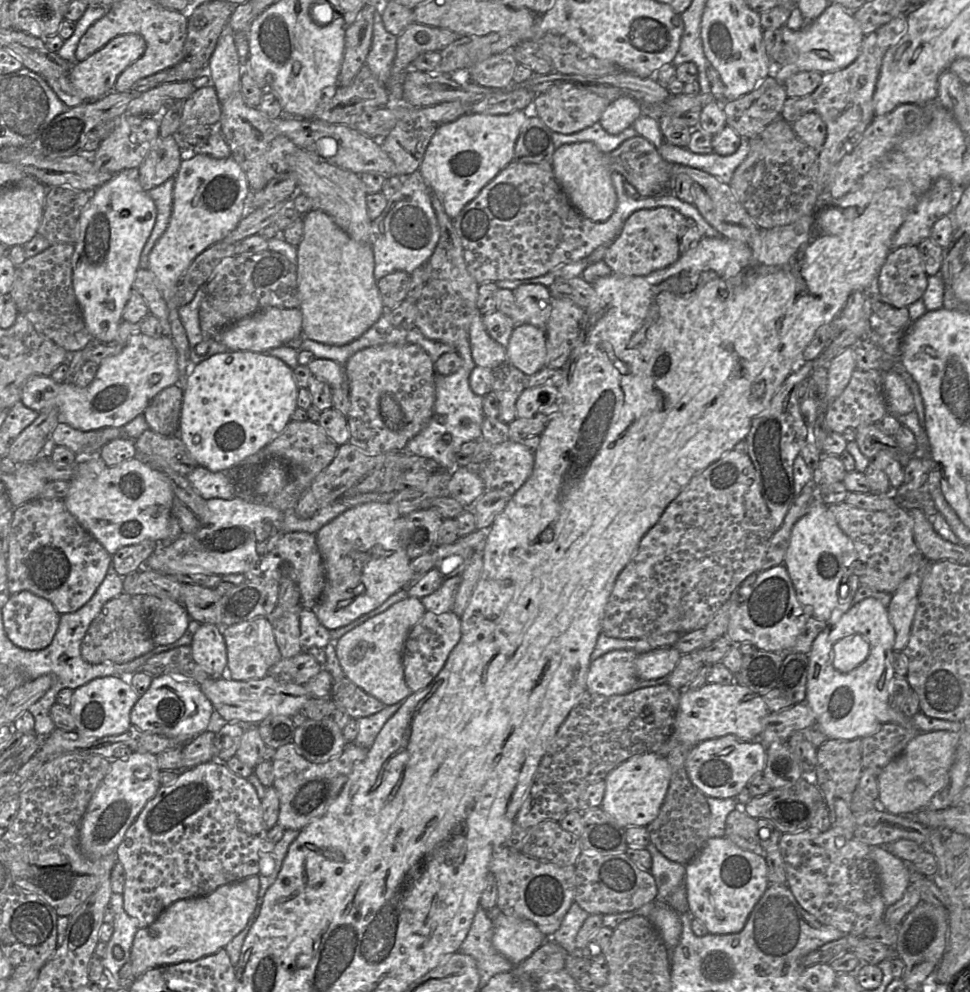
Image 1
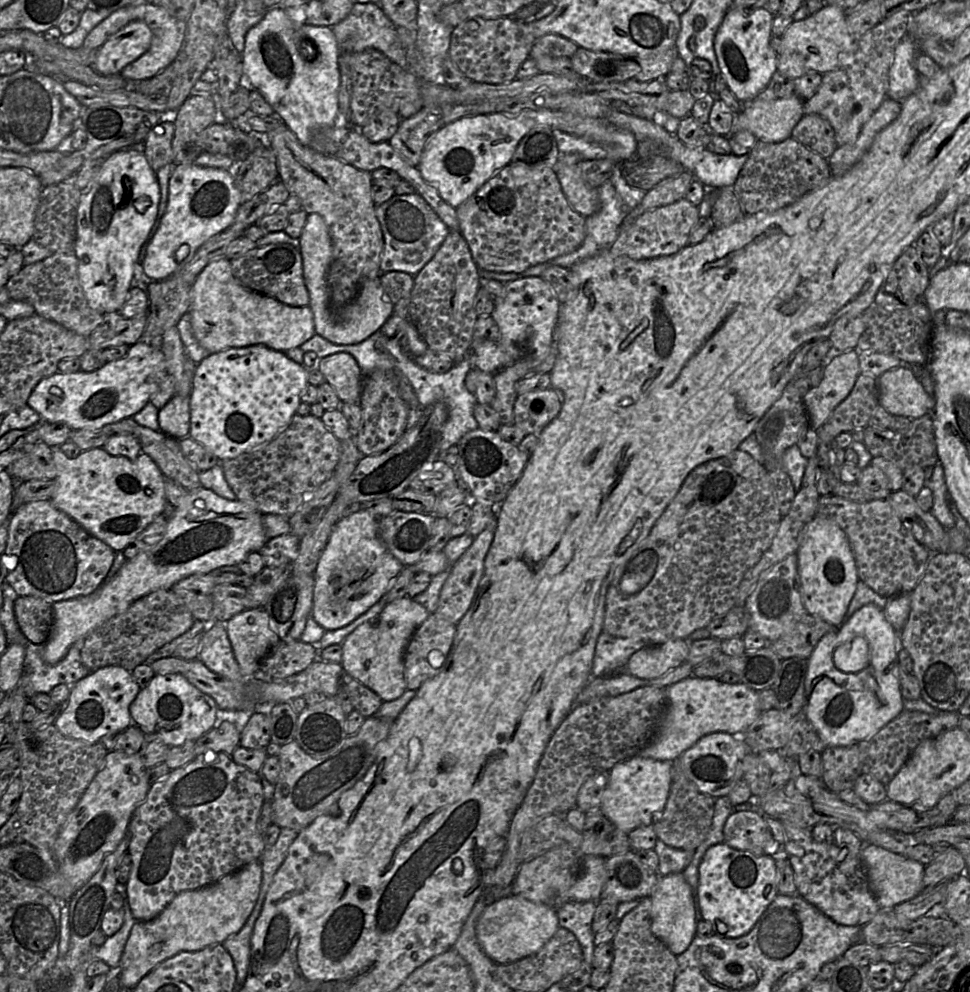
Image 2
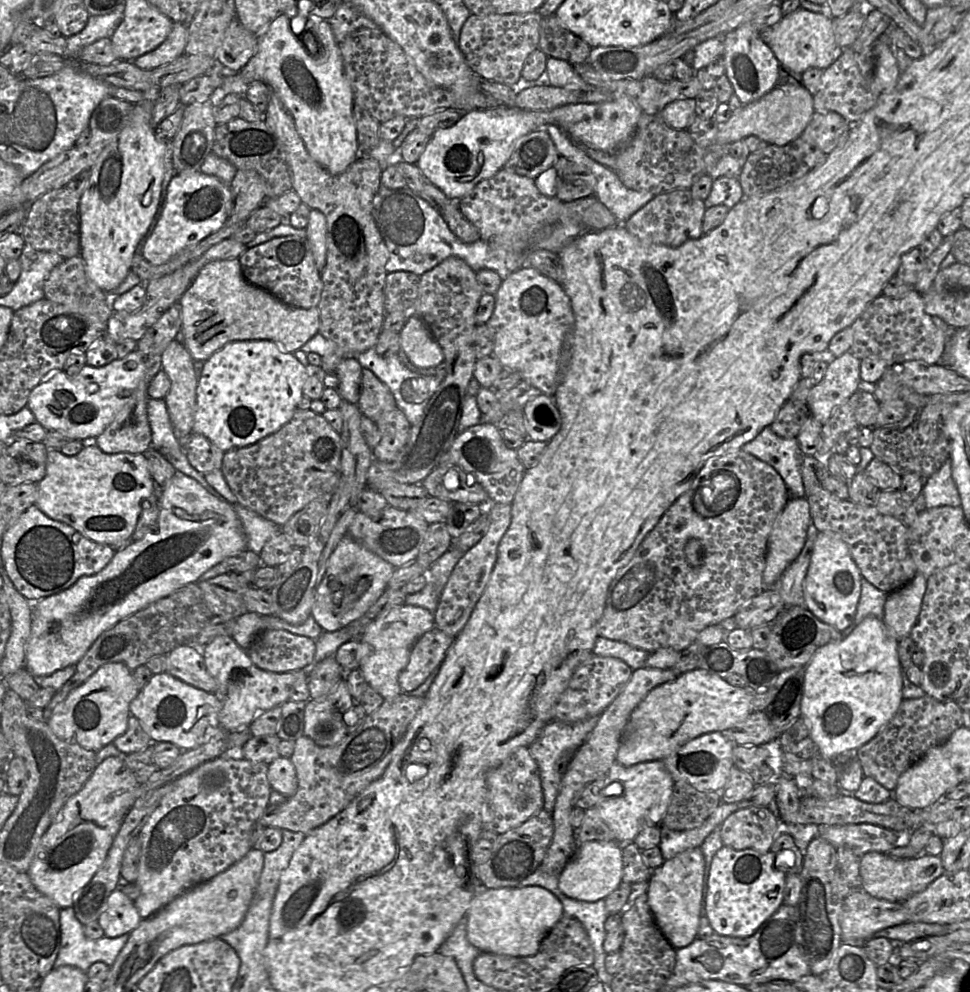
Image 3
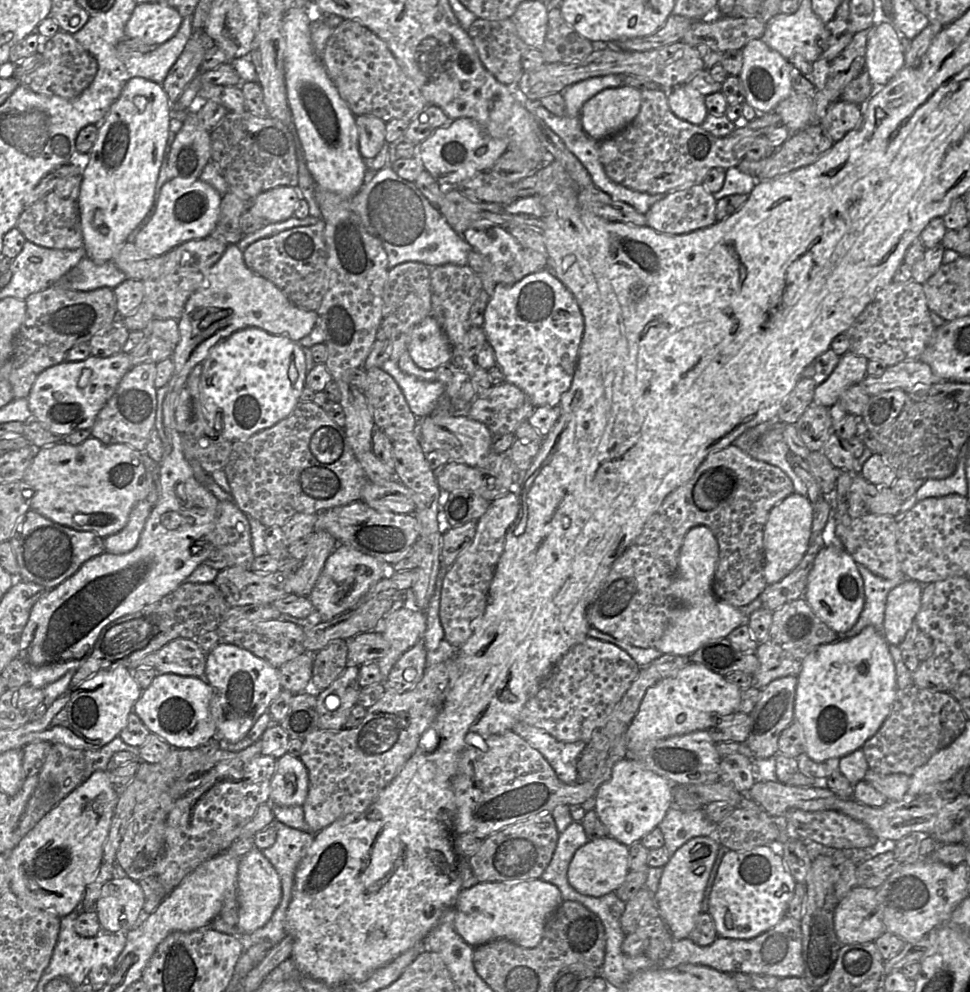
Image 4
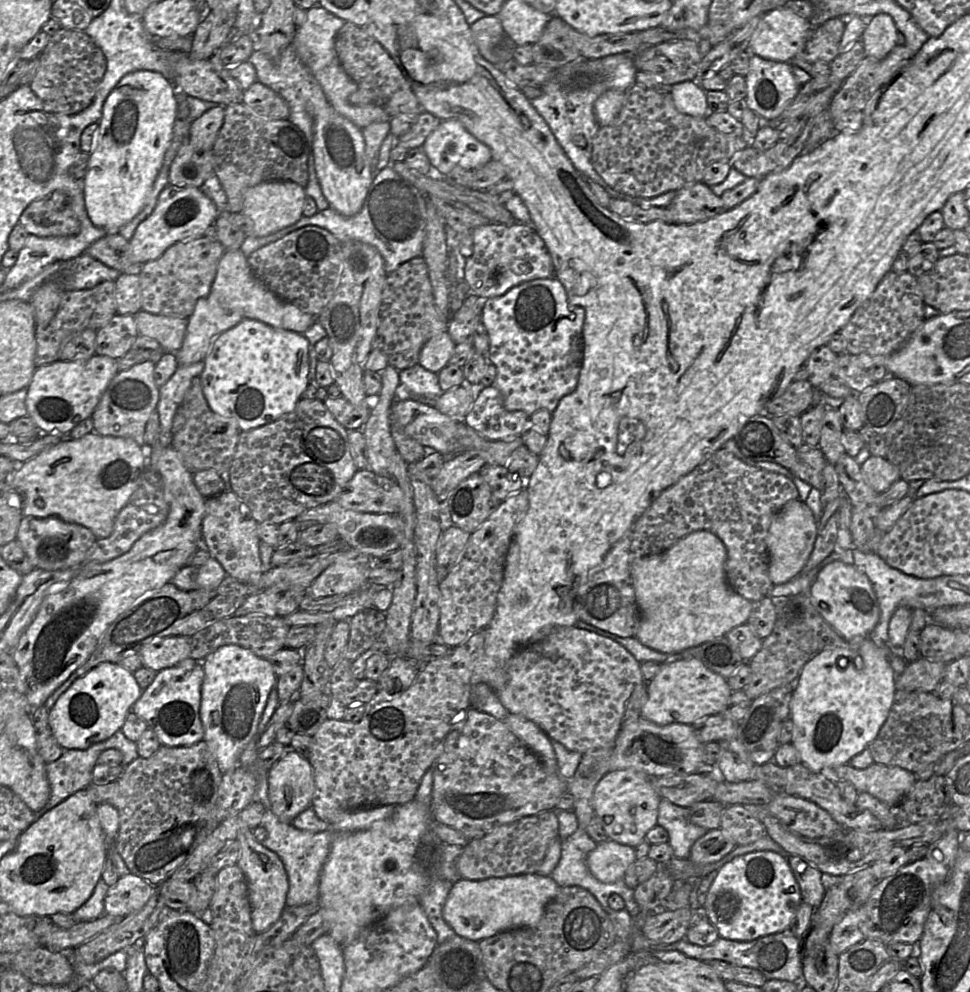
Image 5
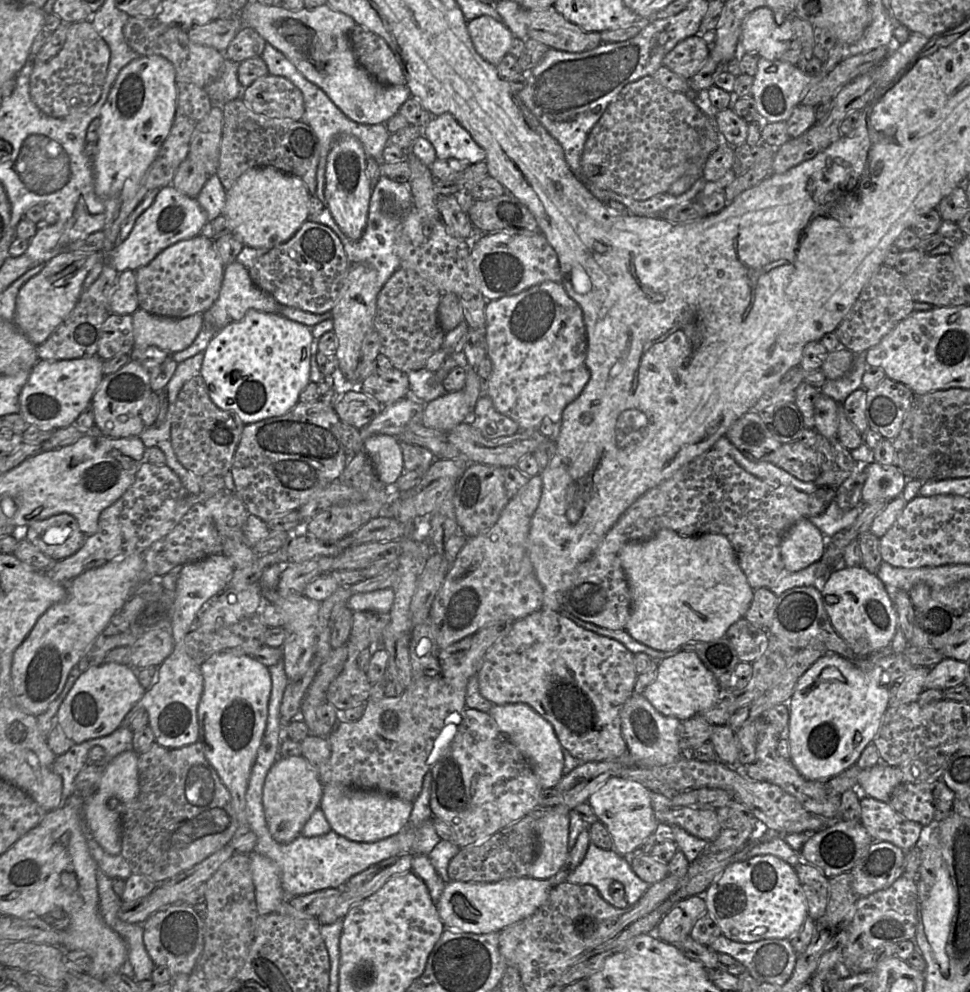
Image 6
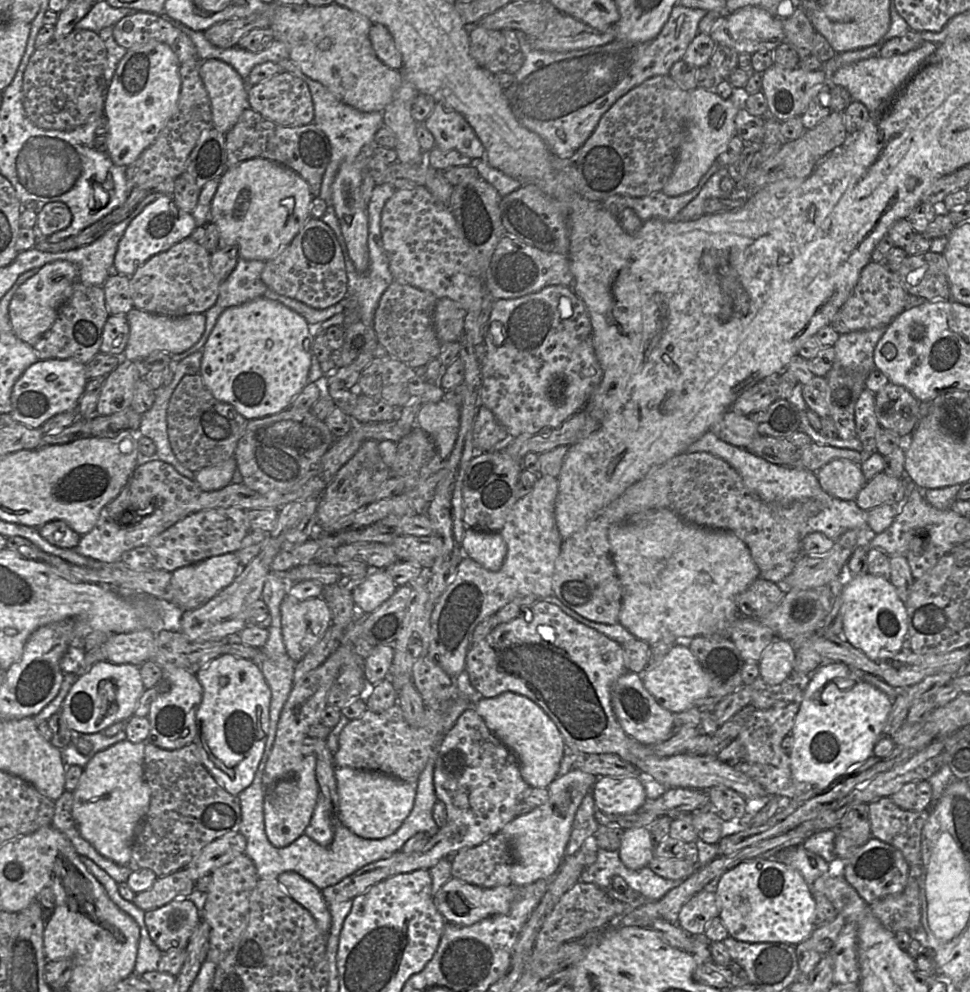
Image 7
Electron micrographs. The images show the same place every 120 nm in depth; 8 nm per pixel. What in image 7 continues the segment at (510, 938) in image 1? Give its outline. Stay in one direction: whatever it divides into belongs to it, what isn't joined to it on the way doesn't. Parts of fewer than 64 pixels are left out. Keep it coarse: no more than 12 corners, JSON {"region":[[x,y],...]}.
{"region":[[451,877],[435,897],[447,923],[470,926],[510,910],[514,884]]}

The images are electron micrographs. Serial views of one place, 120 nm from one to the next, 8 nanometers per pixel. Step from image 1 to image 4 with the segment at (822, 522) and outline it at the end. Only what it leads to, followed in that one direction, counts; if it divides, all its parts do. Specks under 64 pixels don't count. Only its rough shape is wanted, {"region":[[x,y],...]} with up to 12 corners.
{"region":[[844,548],[819,550],[803,598],[836,633],[865,604],[857,563]]}

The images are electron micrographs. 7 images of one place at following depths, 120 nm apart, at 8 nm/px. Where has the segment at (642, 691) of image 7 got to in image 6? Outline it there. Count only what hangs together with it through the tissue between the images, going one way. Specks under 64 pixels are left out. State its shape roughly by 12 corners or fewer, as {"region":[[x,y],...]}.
{"region":[[633,693],[621,712],[622,736],[636,766],[683,756],[681,721]]}

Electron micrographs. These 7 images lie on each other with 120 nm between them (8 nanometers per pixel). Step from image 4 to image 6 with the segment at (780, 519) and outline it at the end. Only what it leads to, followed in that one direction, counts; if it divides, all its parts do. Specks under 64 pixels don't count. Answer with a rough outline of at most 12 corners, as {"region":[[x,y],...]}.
{"region":[[809,518],[781,542],[785,571],[818,562],[826,538]]}

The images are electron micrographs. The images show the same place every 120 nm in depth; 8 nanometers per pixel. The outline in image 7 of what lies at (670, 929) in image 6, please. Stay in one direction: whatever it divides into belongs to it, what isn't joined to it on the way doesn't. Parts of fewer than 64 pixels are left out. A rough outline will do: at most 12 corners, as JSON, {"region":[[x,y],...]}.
{"region":[[701,891],[681,907],[677,925],[701,935],[719,917],[715,892]]}

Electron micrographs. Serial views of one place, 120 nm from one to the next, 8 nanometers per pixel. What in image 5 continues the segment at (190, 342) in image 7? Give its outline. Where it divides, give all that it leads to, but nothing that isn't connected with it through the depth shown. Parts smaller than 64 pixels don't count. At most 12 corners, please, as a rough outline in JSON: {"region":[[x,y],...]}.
{"region":[[152,314],[134,317],[139,335],[176,355],[187,318]]}

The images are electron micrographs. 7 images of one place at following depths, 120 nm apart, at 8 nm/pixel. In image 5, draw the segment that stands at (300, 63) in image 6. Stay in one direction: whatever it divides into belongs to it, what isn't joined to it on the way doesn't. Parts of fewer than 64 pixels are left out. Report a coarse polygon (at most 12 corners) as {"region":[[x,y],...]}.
{"region":[[314,6],[292,45],[329,104],[361,129],[391,117],[349,100],[358,87],[335,49],[345,20]]}

